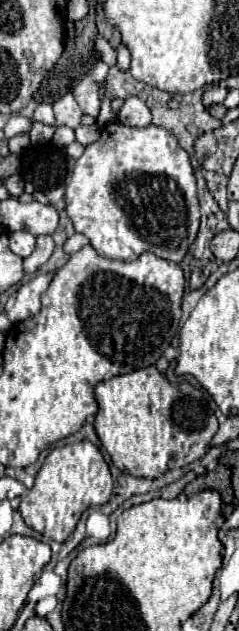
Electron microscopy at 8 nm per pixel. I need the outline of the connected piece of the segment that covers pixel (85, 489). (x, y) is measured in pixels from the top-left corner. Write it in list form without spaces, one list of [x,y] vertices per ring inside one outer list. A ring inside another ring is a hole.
[[[84,439],[80,443],[56,447],[48,453],[40,471],[36,473],[34,487],[22,495],[22,503],[18,509],[28,527],[36,529],[48,539],[64,543],[72,535],[82,511],[86,511],[88,507],[108,503],[110,495],[112,495],[110,469],[100,449],[88,439]]]

